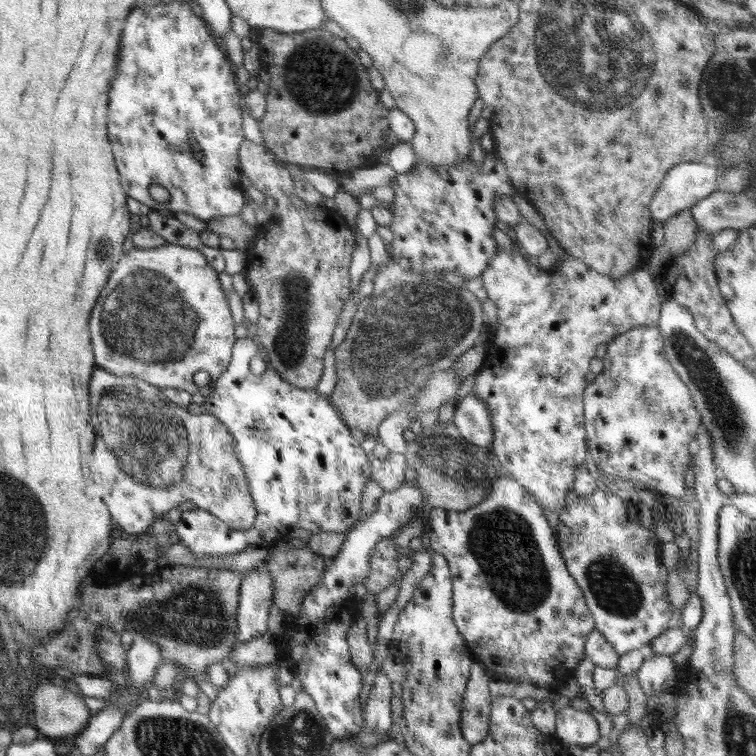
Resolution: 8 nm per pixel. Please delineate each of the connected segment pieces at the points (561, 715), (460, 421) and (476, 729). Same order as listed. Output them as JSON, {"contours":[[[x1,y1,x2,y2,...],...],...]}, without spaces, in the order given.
{"contours":[[[562,708,556,713,555,739,565,748,596,745,600,739,597,721,586,711]],[[467,395,454,407,451,420,466,441,490,448,494,440,490,409,482,397]],[[473,662,461,707,461,732,471,746,488,735,493,699,488,691,490,681,486,667,480,662]]]}

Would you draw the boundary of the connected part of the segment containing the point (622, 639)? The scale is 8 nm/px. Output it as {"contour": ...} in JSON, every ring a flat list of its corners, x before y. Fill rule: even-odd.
{"contour":[[596,487,592,493,580,497,574,490,568,492,566,505,559,517,555,536,558,538,568,572,582,589,586,605,594,617,595,629,602,633,618,655,636,649,643,650,650,640,669,629,668,622,672,618,667,594,669,571,662,562,662,542,654,531,632,520,632,514,628,514,628,502,611,493,608,488,601,490]]}

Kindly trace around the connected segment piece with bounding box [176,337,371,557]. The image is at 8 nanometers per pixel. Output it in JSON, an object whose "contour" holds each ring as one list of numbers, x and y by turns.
{"contour":[[237,339,227,370,214,384,214,390,205,397,204,403,192,402,187,406,192,414,213,414,228,428,236,458,244,468,248,490,257,511,252,526,242,530,232,529,202,509,182,512,176,533,179,542,186,545,196,557,230,555,248,548,250,544,270,544,278,538,278,534,290,534,295,528,304,528,313,535,349,531,358,522,362,489,371,479,367,454,360,447,360,442,350,434,349,426,327,396,318,394,315,389,300,389,285,382,269,365,264,374,252,374,250,361,259,352,259,347,255,339]]}

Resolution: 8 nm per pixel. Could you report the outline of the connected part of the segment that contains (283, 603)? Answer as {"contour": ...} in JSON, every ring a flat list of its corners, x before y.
{"contour":[[304,546,292,548,287,554,282,552,282,550,278,550,278,548,272,548,268,555,270,557,268,557,266,569,272,575,272,587,274,587,273,603,286,616,298,614,298,610,300,610,302,602,304,602,304,596,320,582,324,570,327,569,324,557,312,552,308,548,304,548]]}

